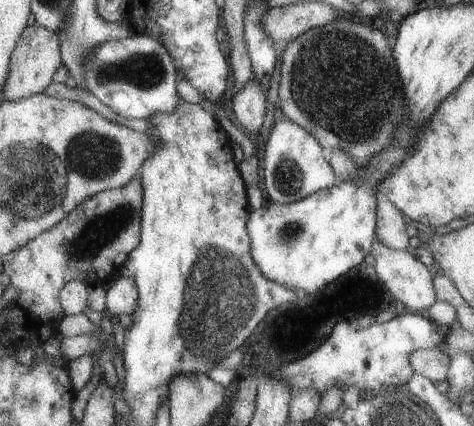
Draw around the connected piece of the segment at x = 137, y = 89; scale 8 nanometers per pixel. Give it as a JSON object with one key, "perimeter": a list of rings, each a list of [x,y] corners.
{"perimeter":[[[132,36],[120,40],[108,40],[100,42],[88,58],[84,58],[84,82],[86,88],[98,98],[104,106],[108,106],[112,112],[120,114],[123,118],[136,120],[136,118],[152,118],[154,114],[170,114],[176,110],[180,96],[176,91],[179,81],[176,76],[175,64],[164,46],[154,39]]]}

